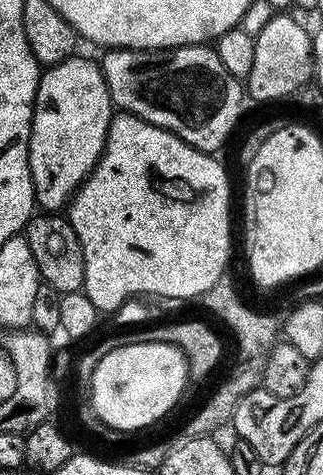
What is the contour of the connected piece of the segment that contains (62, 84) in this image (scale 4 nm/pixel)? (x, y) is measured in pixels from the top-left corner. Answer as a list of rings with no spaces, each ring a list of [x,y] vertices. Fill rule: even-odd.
[[[75,53],[70,58],[45,68],[39,74],[34,98],[34,116],[30,126],[28,161],[34,186],[34,202],[43,212],[61,212],[73,199],[78,186],[90,176],[90,170],[98,164],[106,144],[111,118],[110,90],[106,78],[102,75],[102,68],[95,60],[93,63],[92,60],[85,59],[82,53]]]

